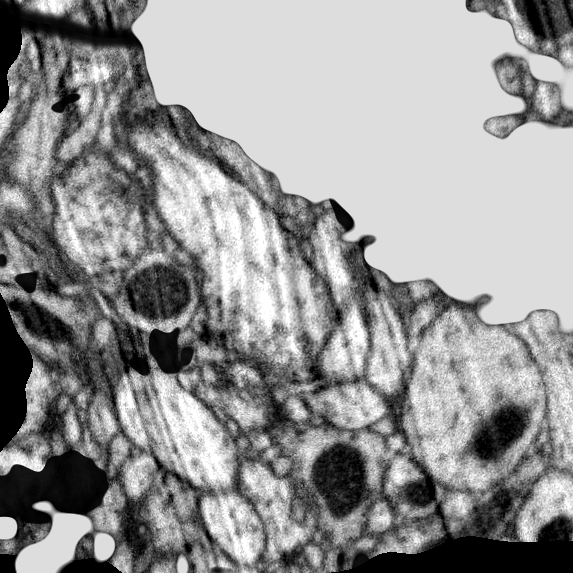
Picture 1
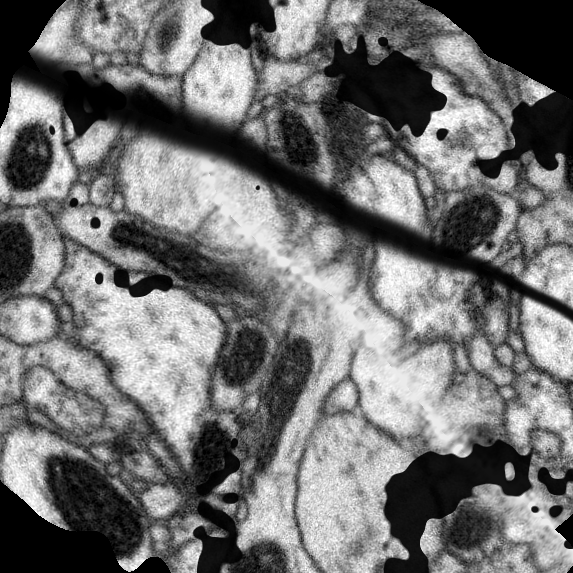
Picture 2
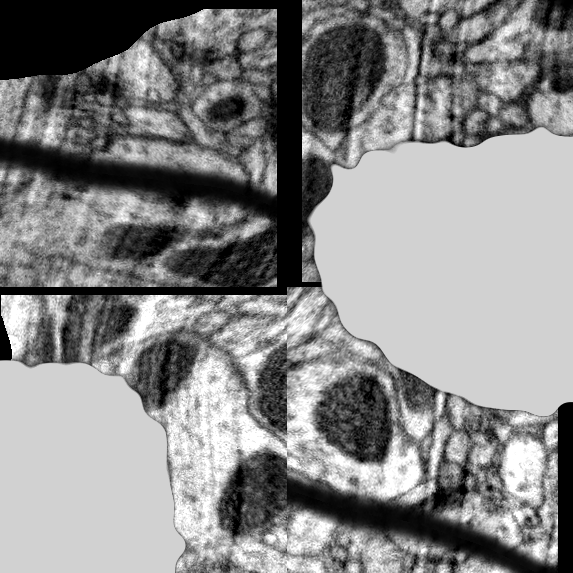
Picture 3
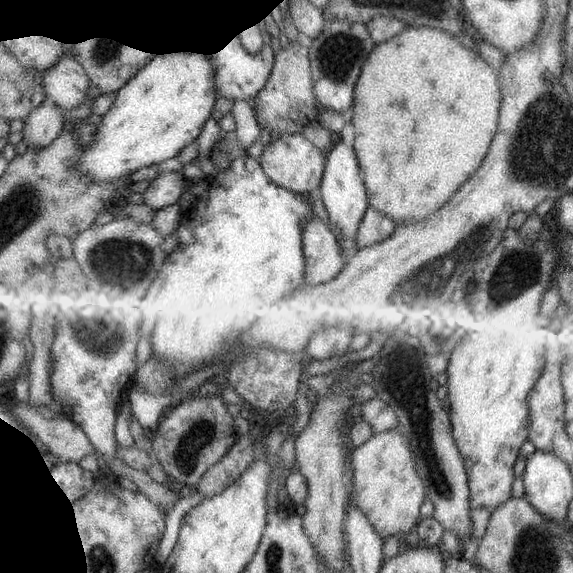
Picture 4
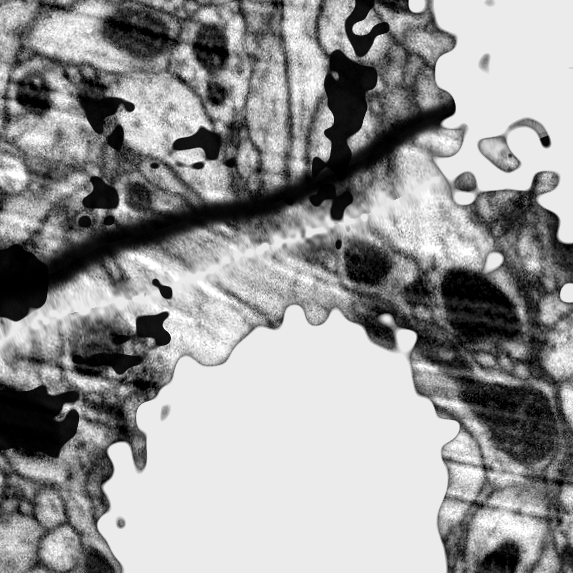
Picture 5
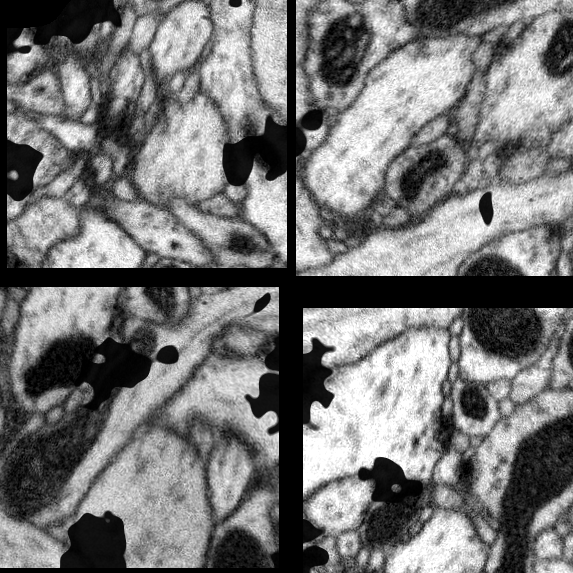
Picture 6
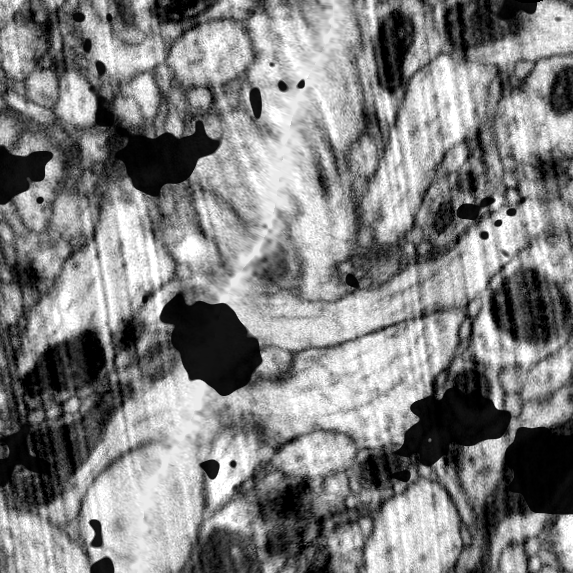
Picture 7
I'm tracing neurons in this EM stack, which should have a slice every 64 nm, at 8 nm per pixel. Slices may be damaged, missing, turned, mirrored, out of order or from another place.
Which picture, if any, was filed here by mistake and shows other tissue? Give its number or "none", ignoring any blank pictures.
3

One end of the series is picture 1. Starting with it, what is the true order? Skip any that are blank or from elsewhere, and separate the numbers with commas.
1, 2, 4, 5, 7, 6

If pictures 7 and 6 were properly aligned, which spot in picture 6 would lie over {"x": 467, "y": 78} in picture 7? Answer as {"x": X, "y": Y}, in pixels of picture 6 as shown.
{"x": 448, "y": 56}

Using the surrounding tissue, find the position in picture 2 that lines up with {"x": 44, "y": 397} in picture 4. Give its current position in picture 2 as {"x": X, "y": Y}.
{"x": 449, "y": 54}

